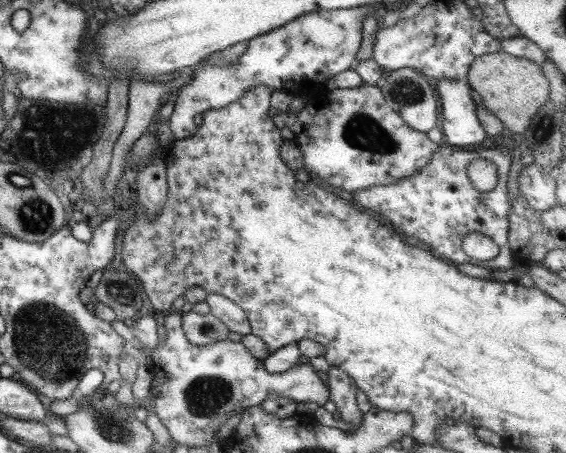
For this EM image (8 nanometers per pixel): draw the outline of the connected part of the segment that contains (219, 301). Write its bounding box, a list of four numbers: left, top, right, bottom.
[205,294,252,336]

